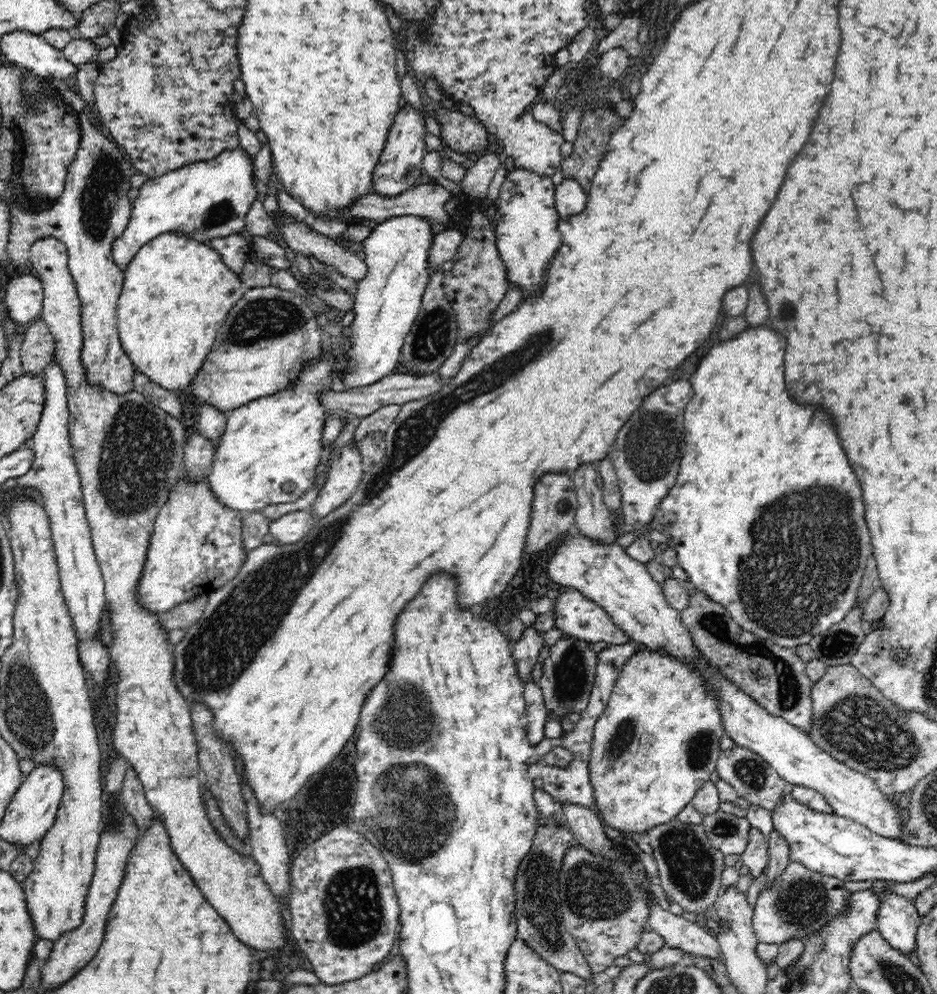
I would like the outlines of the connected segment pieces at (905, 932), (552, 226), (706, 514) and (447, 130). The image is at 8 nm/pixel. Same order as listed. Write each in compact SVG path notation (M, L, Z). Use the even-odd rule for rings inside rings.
M875 881L871 888L879 901L877 929L894 949L908 955L916 948L915 936L921 923L920 913L911 900L891 892L887 881Z
M514 168L506 175L496 201L500 213L495 227L497 249L508 271L508 283L521 288L523 298L540 290L540 284L547 276L546 268L562 244L557 227L561 217L555 208L554 194L555 187L550 177Z
M758 326L758 328L748 328L740 332L732 340L714 344L708 350L708 354L700 360L696 372L690 378L693 397L684 410L683 425L686 438L684 438L676 484L658 504L653 524L659 523L659 528L673 540L678 565L687 572L688 581L692 582L696 589L704 591L712 601L724 606L731 618L742 626L742 629L756 634L756 637L760 639L772 640L783 648L795 649L796 646L809 644L814 636L826 633L834 624L842 623L846 614L856 606L858 588L860 588L864 568L867 565L866 560L872 554L872 544L870 544L870 534L868 534L868 526L864 518L862 488L854 470L850 468L850 462L836 436L836 430L832 428L834 426L832 418L826 416L824 412L812 412L812 410L822 410L820 406L798 404L788 394L784 384L784 368L780 368L784 366L784 350L786 350L786 342L780 332L768 326ZM686 446L696 456L686 456Z
M447 107L439 108L434 114L440 124L442 142L452 151L477 155L484 151L489 142L489 132L475 114L469 116Z

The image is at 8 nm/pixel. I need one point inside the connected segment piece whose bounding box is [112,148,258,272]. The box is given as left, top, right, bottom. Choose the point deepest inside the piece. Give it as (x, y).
(206, 200)

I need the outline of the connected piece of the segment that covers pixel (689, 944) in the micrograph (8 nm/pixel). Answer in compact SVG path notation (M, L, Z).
M650 901L647 929L657 932L667 946L702 957L721 957L721 950L712 927L704 927L689 916L674 915Z

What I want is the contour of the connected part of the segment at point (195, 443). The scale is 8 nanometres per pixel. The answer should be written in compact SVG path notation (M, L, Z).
M200 432L192 434L190 440L185 441L184 471L189 482L196 482L204 476L204 471L213 462L215 449L214 443L208 437L200 435Z

